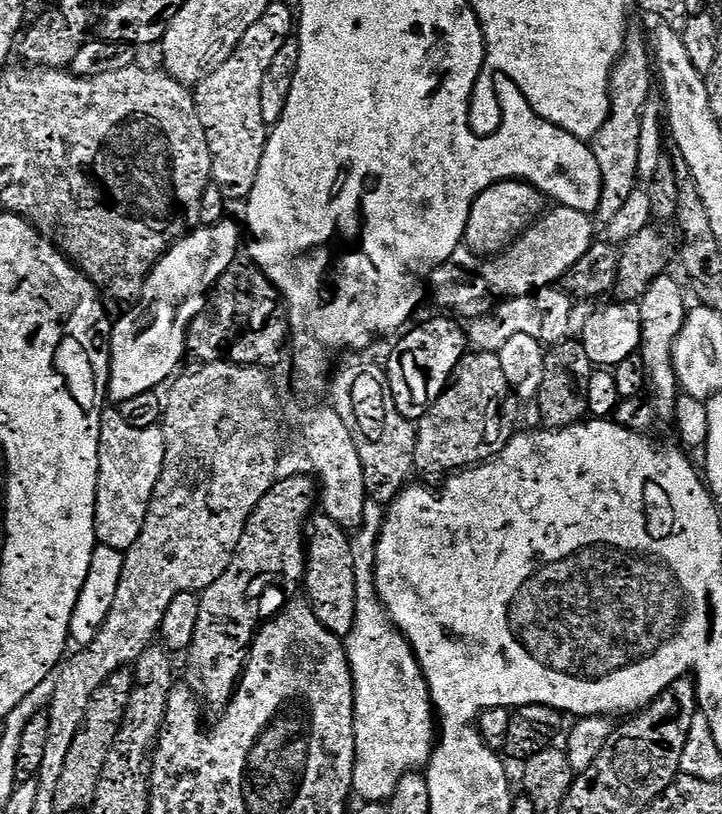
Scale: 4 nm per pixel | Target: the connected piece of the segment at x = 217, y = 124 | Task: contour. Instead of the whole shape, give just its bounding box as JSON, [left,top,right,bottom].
[195,2,293,201]

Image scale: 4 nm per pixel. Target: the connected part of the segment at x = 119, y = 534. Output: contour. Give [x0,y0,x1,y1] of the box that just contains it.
[94,407,166,553]

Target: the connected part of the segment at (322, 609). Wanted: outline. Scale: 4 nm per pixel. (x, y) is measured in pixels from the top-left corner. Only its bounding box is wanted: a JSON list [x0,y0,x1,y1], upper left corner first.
[302,514,356,638]

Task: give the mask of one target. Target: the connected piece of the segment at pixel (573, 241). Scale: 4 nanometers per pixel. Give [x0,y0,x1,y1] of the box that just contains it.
[482,206,597,298]

